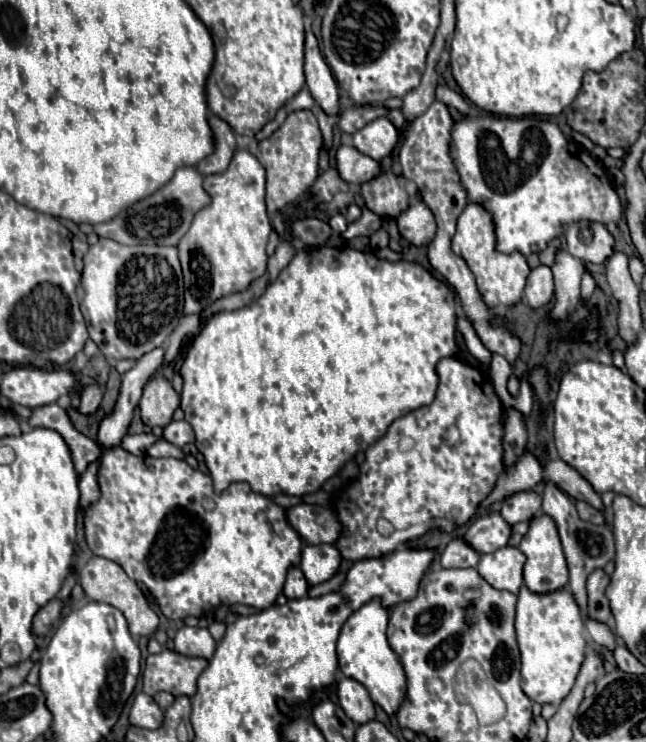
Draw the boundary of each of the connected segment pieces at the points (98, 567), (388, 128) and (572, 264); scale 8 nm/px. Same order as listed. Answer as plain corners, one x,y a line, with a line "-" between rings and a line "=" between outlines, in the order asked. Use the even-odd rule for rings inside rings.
93,555
87,561
87,565
81,569
79,583
81,583
85,595
91,601
107,603
107,605
113,605
115,609
119,609
125,615
125,619
129,623
129,633
133,637
151,637
151,635
155,635
155,631
159,627
157,613
149,607
149,601
143,595
143,591
137,587
137,583
133,579
129,579
127,573
115,561
109,561
109,559
103,559
103,557
95,557
=
377,117
375,121
367,123
363,129
353,133
353,145
361,153
377,161
387,157
393,151
395,143
397,143
397,129
387,117
=
557,249
555,263
551,267
555,275
555,297
557,297
557,303
551,313
555,319
565,319
567,315
573,313
579,299
583,269
585,265
577,257
571,257
571,253
567,253
565,249

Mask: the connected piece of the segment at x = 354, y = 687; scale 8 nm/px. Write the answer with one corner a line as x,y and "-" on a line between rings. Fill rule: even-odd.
341,679
337,683
337,697
339,705
347,713
349,719
353,719
357,725
363,725
367,721
375,719
375,705
367,693
367,689
355,681
355,679

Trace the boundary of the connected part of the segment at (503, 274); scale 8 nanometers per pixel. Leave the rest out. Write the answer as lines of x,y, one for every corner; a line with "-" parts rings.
467,203
467,209
457,219
453,251
467,261
471,273
477,279
479,293
491,309
495,305
505,305
505,307
515,305
523,297
525,279
531,271
523,253
505,255
505,253
499,253
495,245
497,245
497,237
495,237
495,223
491,221
491,213
487,213
487,209
483,209
483,205
479,203

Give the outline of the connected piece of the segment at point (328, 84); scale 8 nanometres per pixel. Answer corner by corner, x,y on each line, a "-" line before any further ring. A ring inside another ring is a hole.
307,31
305,37
305,77
307,87
315,99
315,103
333,117
341,115
341,103
339,103
339,87
331,75
331,69
327,67
319,43
311,31

